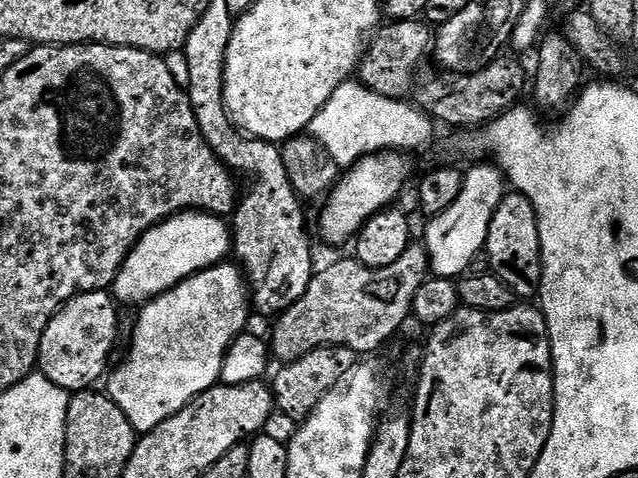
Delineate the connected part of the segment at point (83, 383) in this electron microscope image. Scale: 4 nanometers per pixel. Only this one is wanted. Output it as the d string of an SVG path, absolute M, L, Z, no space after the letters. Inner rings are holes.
M105 291L79 293L69 300L51 319L51 323L47 323L47 331L43 331L43 343L39 347L37 356L39 372L48 381L64 389L70 391L92 390L96 386L93 384L101 376L102 380L110 368L109 356L112 355L113 344L117 341L117 308L119 308L118 302Z

